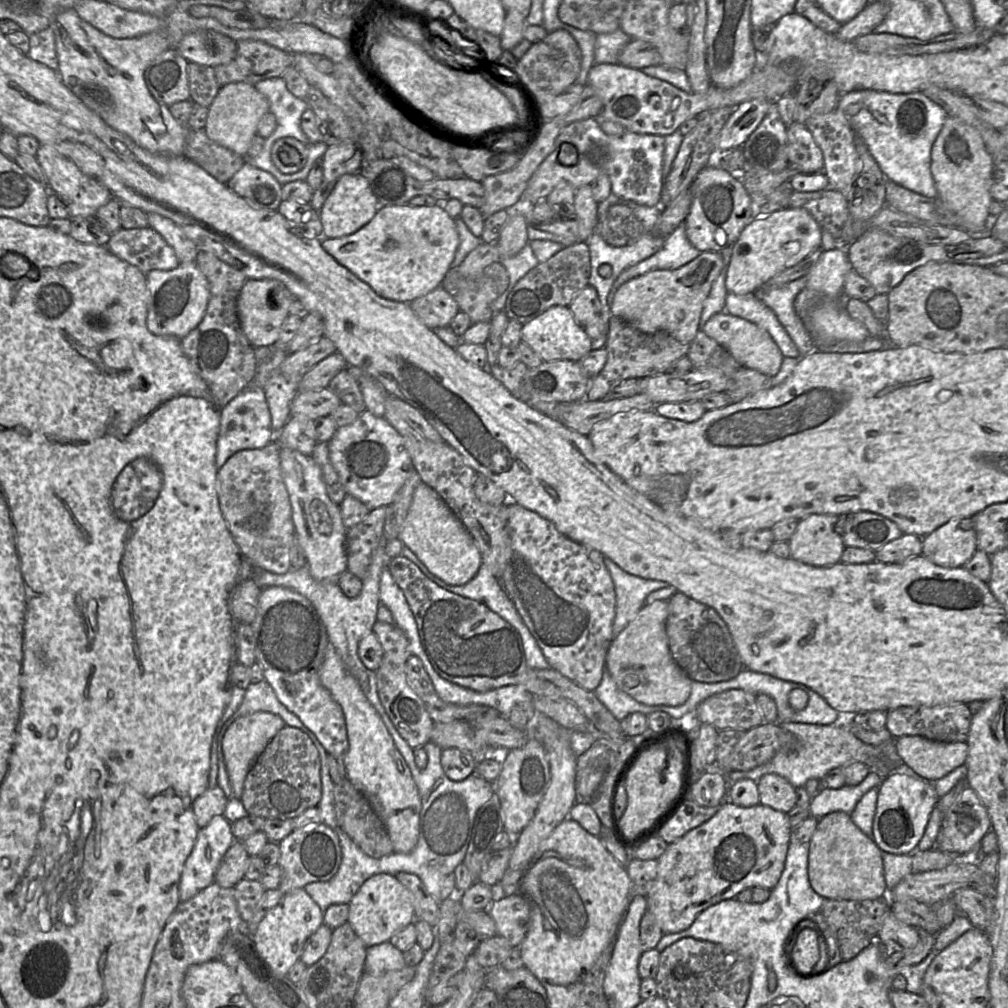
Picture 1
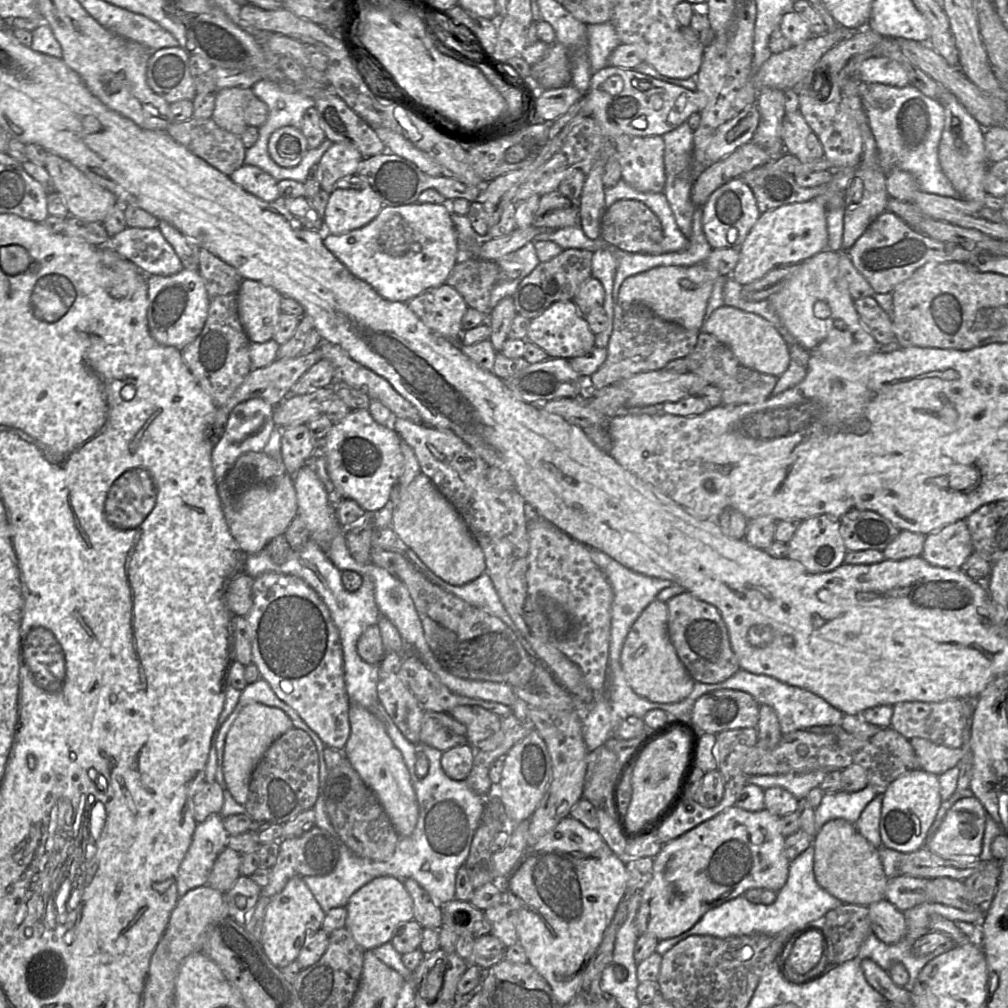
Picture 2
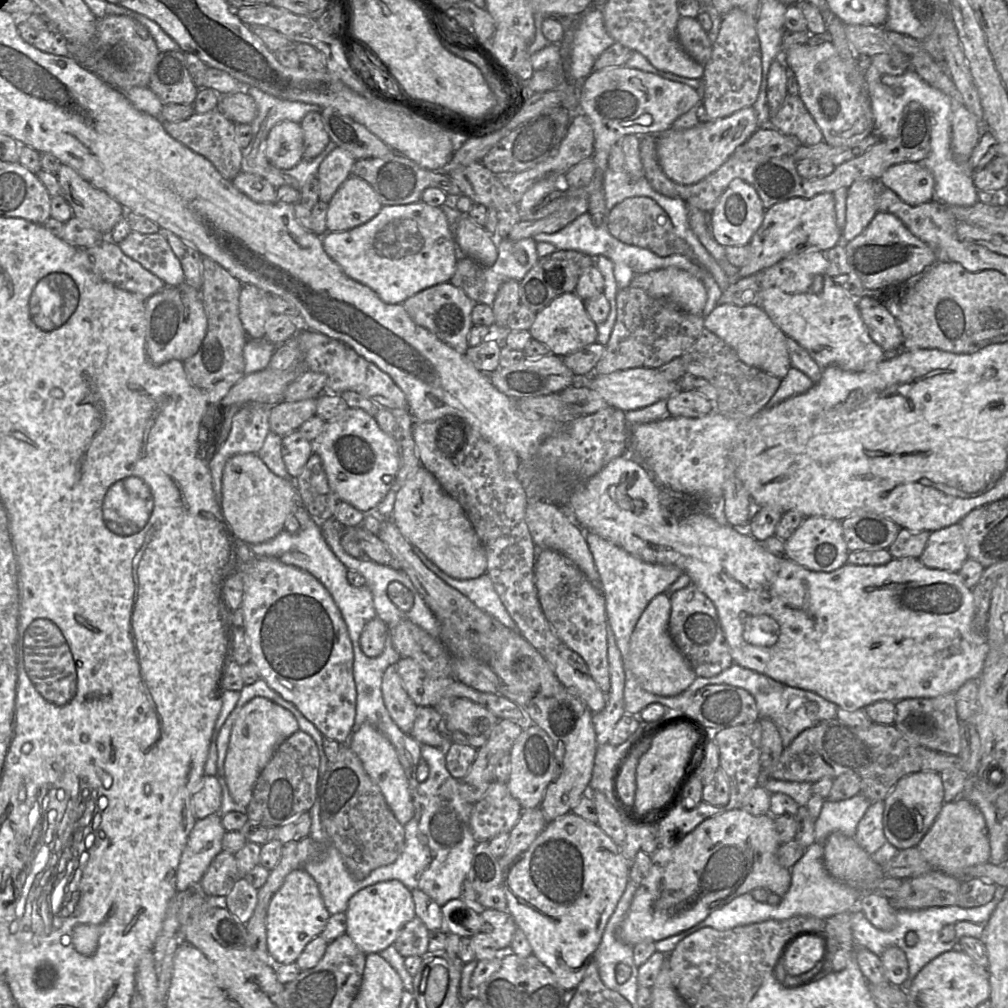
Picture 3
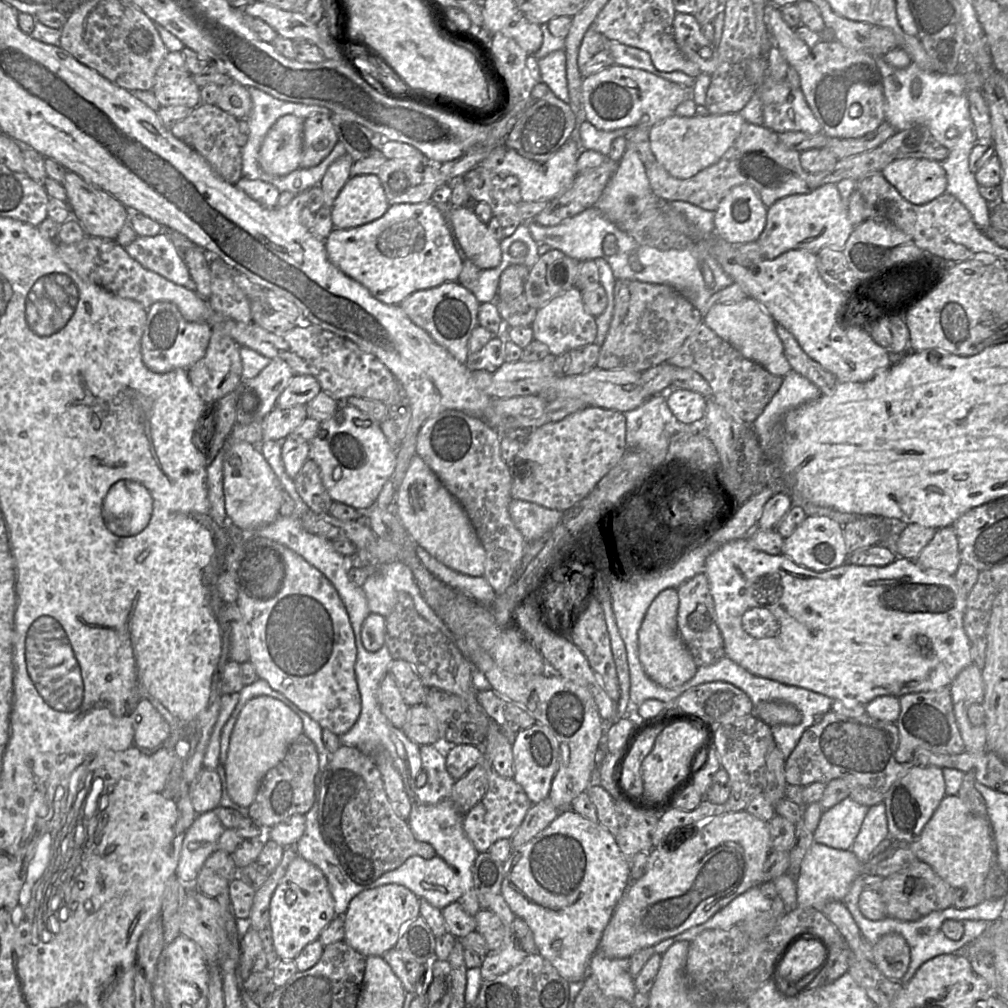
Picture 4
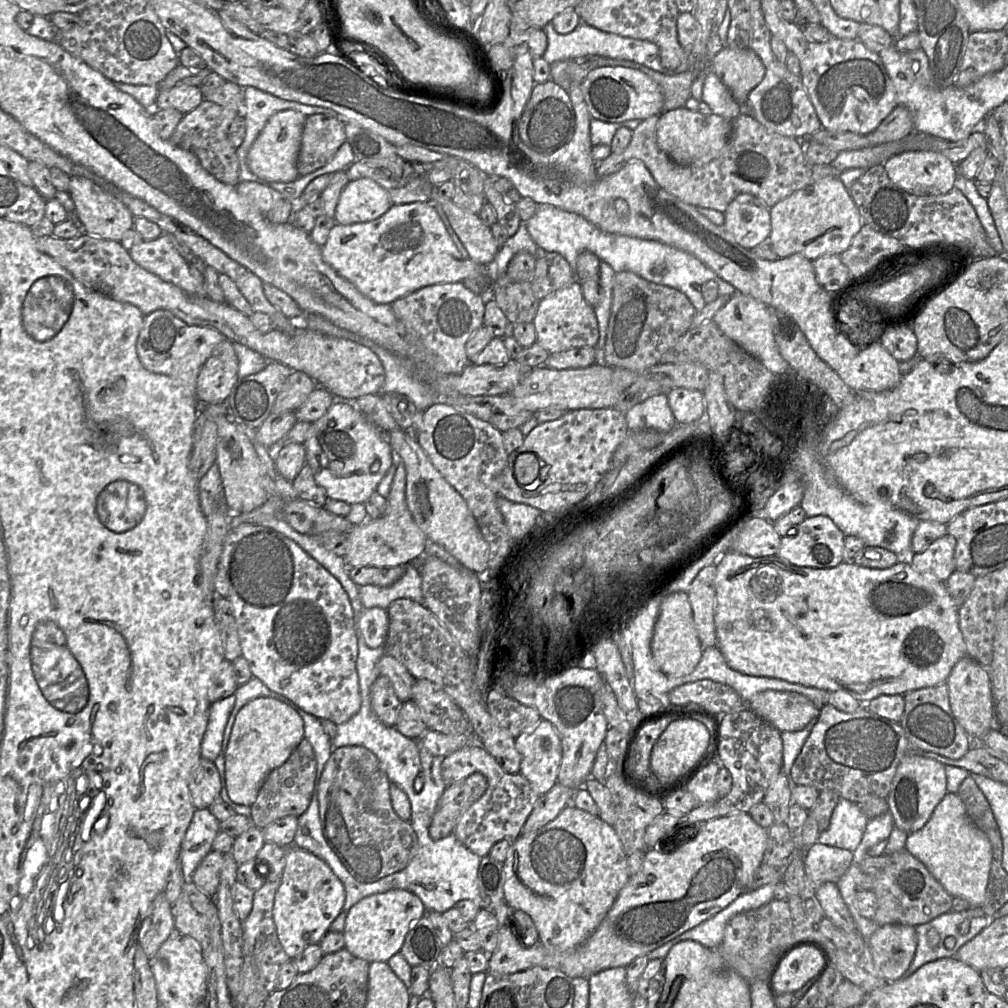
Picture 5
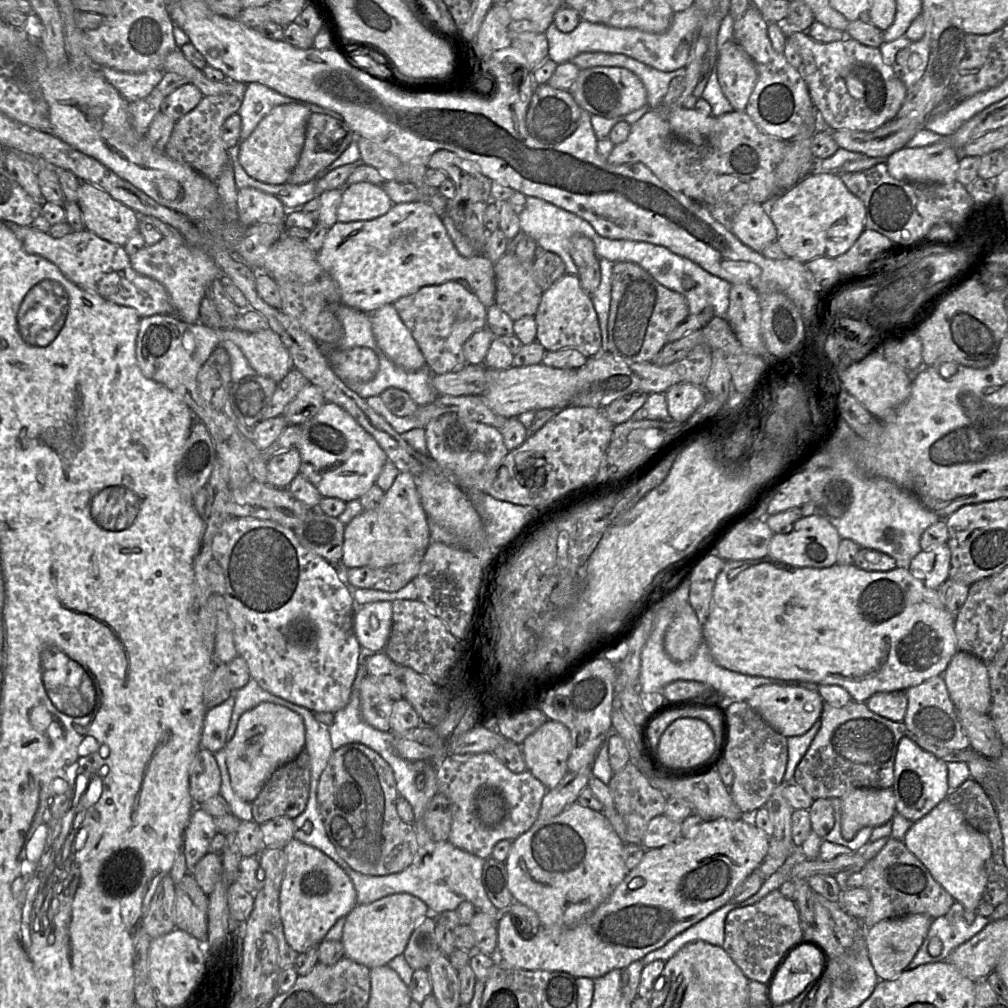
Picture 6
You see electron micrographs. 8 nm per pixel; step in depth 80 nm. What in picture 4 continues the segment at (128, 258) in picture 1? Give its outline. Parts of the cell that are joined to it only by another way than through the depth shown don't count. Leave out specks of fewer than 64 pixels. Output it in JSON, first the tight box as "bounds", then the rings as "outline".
{"bounds":[124,231,192,287],"outline":[[[162,231],[155,236],[137,236],[124,249],[145,269],[153,271],[177,285],[192,287],[189,270],[168,231]]]}

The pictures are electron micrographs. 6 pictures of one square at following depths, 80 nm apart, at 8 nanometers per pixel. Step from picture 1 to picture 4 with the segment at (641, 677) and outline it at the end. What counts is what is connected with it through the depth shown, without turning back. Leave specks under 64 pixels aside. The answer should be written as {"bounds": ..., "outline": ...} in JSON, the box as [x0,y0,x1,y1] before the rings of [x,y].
{"bounds":[638,589,697,689],"outline":[[[677,589],[661,591],[649,606],[638,631],[638,657],[646,675],[656,684],[673,689],[691,680],[697,672],[692,655],[677,629]]]}

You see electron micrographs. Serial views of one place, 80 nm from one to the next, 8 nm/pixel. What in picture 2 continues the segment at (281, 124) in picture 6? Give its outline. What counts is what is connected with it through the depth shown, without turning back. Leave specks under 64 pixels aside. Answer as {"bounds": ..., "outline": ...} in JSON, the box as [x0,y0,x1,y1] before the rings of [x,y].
{"bounds":[268,126,308,168],"outline":[[[293,126],[277,129],[268,141],[268,154],[271,159],[285,168],[299,165],[308,149],[303,132]]]}

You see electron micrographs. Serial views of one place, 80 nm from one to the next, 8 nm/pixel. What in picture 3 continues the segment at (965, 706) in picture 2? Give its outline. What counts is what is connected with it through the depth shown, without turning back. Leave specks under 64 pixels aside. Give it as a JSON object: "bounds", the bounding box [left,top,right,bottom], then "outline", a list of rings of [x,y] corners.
{"bounds":[894,693,960,754],"outline":[[[949,693],[934,698],[907,698],[895,703],[896,718],[894,725],[912,744],[944,754],[960,754],[960,726],[954,694]]]}

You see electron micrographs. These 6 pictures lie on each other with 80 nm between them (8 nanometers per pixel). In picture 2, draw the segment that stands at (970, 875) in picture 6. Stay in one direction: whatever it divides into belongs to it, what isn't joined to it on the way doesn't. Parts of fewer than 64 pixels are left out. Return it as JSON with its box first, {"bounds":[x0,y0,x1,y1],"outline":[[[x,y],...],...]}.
{"bounds":[924,795,987,861],"outline":[[[974,795],[963,797],[947,811],[942,823],[924,847],[946,859],[976,861],[982,852],[987,817],[987,811]]]}

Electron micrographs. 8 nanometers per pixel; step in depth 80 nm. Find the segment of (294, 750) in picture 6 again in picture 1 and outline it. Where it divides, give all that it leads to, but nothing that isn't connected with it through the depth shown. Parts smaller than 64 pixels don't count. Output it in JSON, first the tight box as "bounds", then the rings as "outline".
{"bounds":[222,711,285,799],"outline":[[[260,711],[238,718],[227,729],[222,738],[222,753],[235,798],[241,799],[247,774],[268,743],[285,726],[280,716]]]}

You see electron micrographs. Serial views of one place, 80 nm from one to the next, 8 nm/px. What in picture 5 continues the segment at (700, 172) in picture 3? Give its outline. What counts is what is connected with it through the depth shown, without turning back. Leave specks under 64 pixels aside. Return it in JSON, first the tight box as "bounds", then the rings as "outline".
{"bounds":[656,107,731,166],"outline":[[[685,107],[663,111],[657,123],[656,138],[659,148],[674,162],[687,166],[702,166],[717,158],[731,134],[731,120],[716,114],[704,115]]]}

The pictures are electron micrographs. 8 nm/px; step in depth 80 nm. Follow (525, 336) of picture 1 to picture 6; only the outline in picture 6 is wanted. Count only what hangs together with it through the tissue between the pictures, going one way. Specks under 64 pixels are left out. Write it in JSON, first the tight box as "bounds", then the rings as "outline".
{"bounds":[534,273,603,358],"outline":[[[566,273],[543,292],[534,319],[537,328],[536,341],[546,351],[572,348],[587,358],[594,357],[603,351],[597,313],[593,307],[591,295],[582,289],[578,275]]]}

